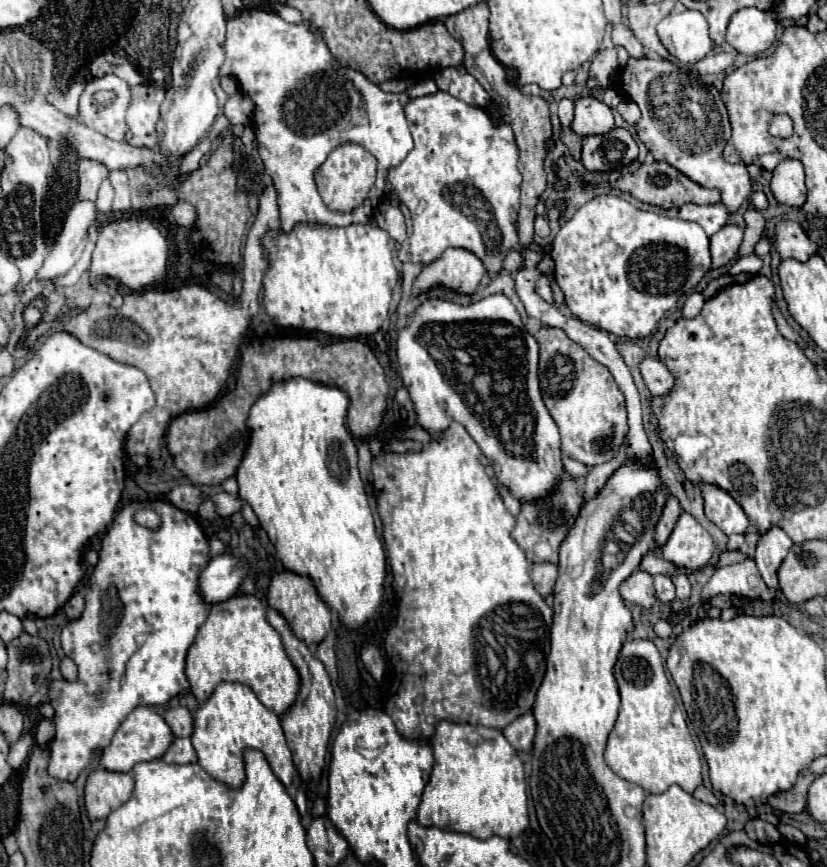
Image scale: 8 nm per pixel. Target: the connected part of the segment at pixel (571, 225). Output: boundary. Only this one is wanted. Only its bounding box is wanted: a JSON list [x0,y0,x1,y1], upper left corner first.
[551,195,711,339]

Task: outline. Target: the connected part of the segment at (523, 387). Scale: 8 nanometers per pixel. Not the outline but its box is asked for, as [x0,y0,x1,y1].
[397,295,565,501]

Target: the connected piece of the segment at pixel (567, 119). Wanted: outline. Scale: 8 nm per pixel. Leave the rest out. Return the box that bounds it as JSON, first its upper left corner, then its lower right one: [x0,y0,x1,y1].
[559,99,573,127]

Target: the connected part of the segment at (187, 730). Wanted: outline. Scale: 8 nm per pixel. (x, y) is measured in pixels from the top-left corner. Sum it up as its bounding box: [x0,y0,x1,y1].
[163,707,193,737]

